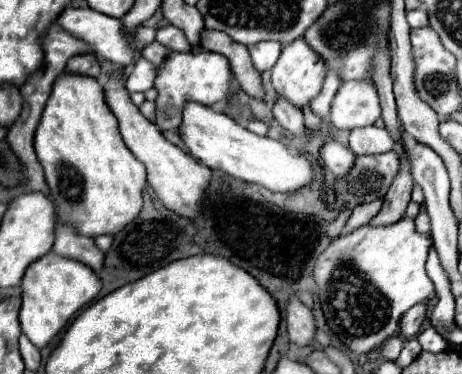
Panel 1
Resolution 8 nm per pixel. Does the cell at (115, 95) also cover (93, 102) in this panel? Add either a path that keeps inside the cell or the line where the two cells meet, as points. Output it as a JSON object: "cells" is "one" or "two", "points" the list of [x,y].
{"cells":"two","points":[[102,80],[101,85],[104,89],[105,101],[108,108],[118,119],[120,134],[130,152],[145,166],[145,169]]}

